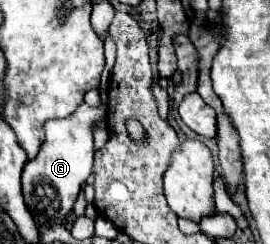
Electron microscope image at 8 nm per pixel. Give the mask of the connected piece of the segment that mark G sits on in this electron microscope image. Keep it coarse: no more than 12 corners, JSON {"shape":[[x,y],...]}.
{"shape":[[106,105],[46,121],[22,171],[38,225],[64,221],[92,173]]}

